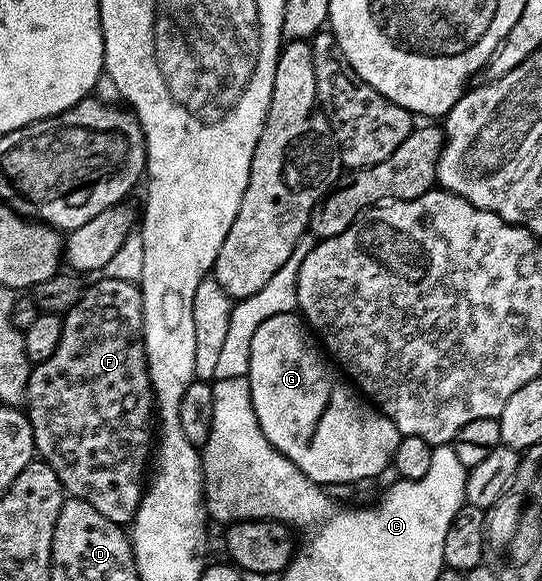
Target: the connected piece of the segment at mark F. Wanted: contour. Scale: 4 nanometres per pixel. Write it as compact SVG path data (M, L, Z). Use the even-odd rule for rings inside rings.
M106 275L95 280L99 279L100 281L95 281L92 285L90 282L84 288L78 303L70 311L62 314L63 330L61 331L61 343L57 343L57 351L53 351L53 355L49 355L49 359L38 362L29 375L25 412L33 427L36 454L46 461L49 467L53 467L53 471L57 471L57 479L61 479L64 494L97 507L97 511L101 511L101 515L105 515L105 519L127 527L134 522L135 513L139 510L139 504L145 492L145 474L148 472L149 458L153 453L153 418L156 416L155 392L151 389L145 343L143 342L143 293L134 281L122 281Z

